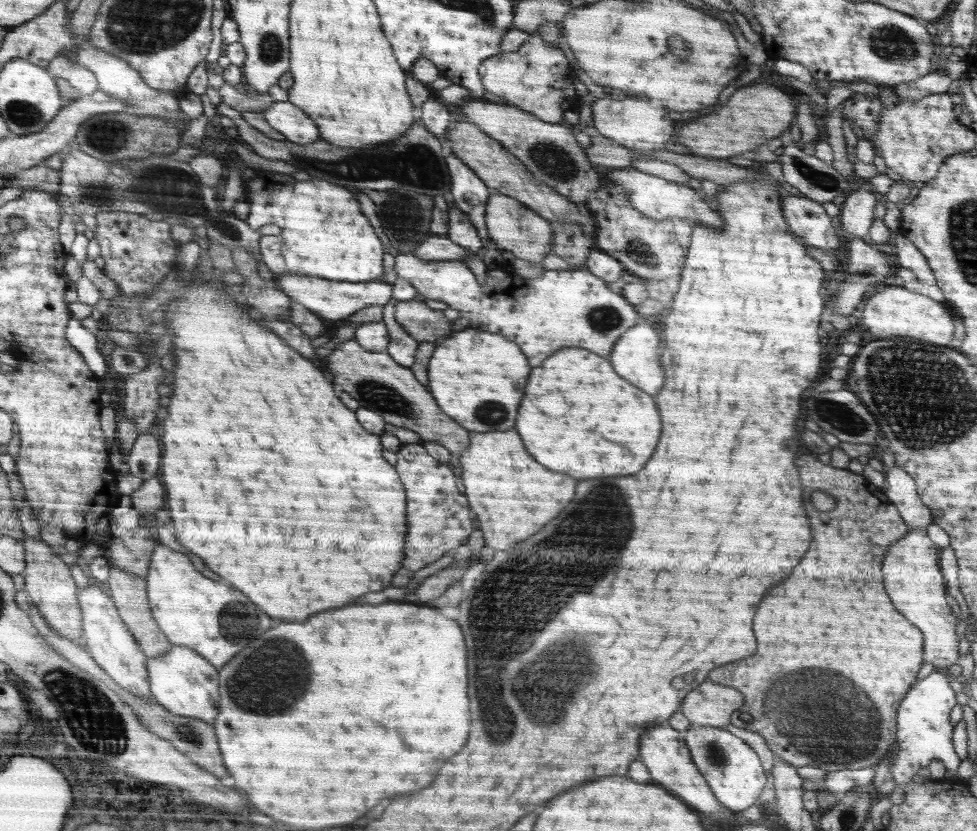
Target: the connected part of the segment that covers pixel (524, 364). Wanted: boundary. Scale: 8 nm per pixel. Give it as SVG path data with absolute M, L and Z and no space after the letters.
M478 328L460 330L452 334L448 340L444 340L434 350L434 356L430 360L430 370L428 370L430 392L432 396L436 396L436 400L440 400L440 408L444 408L444 412L448 412L452 420L460 420L460 424L464 424L464 428L468 428L471 433L494 432L494 430L504 432L514 428L518 406L528 382L528 374L530 374L528 360L514 342L506 340L500 334L490 334Z

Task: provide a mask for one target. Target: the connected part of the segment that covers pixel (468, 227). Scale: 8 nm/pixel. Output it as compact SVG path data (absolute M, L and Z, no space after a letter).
M450 206L448 218L448 235L446 237L469 251L482 250L482 238L479 236L478 230L472 226L471 218L467 213L462 212L456 206Z

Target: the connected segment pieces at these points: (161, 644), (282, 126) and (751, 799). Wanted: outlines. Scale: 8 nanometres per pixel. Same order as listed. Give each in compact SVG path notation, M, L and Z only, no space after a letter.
M111 562L109 563L110 577L107 583L107 589L117 602L123 619L127 621L128 626L139 639L139 643L143 645L143 649L149 658L156 658L157 656L168 654L173 649L174 644L168 638L167 633L163 631L154 616L151 597L149 596L148 579L128 572L115 564L111 564Z
M274 101L261 113L266 122L282 133L288 141L307 145L322 139L316 120L291 102Z
M691 726L685 731L688 736L688 748L692 748L691 756L696 756L696 764L700 764L700 772L708 776L708 784L722 806L740 812L752 804L756 804L762 788L766 786L766 772L758 753L750 745L728 732L727 728Z

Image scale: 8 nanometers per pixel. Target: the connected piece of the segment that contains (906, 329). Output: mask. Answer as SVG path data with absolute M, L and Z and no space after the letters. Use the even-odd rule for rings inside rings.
M890 286L880 294L869 296L866 308L862 310L862 322L874 338L890 338L890 336L914 336L926 342L934 342L939 346L950 346L954 338L954 322L941 302L932 298L916 294L917 288L908 286ZM914 290L914 292L910 292Z

